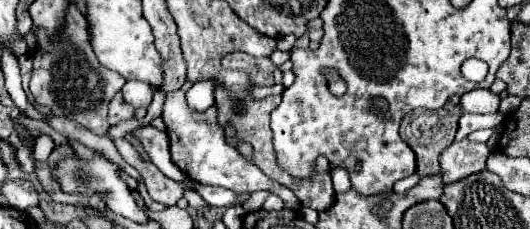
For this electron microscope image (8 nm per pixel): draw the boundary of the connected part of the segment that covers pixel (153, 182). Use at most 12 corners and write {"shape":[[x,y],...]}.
{"shape":[[126,138],[116,148],[140,172],[152,200],[166,206],[182,198],[190,180],[164,178],[150,160],[136,152]]}

